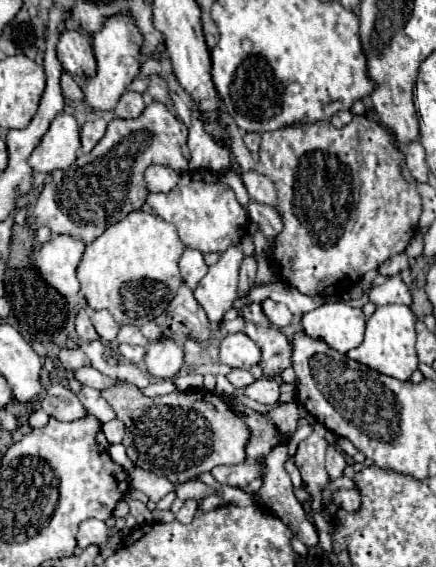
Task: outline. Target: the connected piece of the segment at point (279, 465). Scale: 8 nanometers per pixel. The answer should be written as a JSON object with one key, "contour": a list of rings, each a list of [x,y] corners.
{"contour":[[[284,443],[284,445],[278,445],[276,449],[272,449],[270,451],[270,455],[268,455],[268,459],[266,459],[266,475],[264,475],[264,483],[262,483],[262,487],[258,489],[258,503],[260,503],[260,507],[262,509],[266,509],[266,511],[270,511],[272,515],[276,515],[276,517],[280,517],[290,529],[292,529],[292,533],[302,541],[302,543],[306,543],[306,547],[314,547],[314,545],[318,545],[318,533],[316,533],[316,529],[314,529],[314,525],[310,523],[310,519],[308,519],[308,515],[306,515],[306,511],[304,511],[304,507],[298,503],[298,499],[294,497],[294,489],[292,489],[292,483],[290,483],[290,477],[288,477],[288,473],[284,471],[284,461],[288,459],[288,443]]]}

